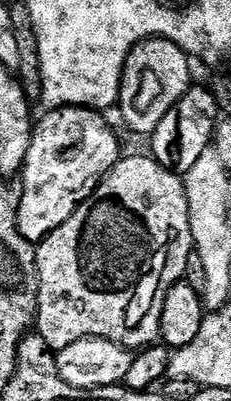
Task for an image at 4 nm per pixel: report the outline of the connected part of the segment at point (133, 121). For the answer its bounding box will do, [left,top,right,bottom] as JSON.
[118,39,190,134]

